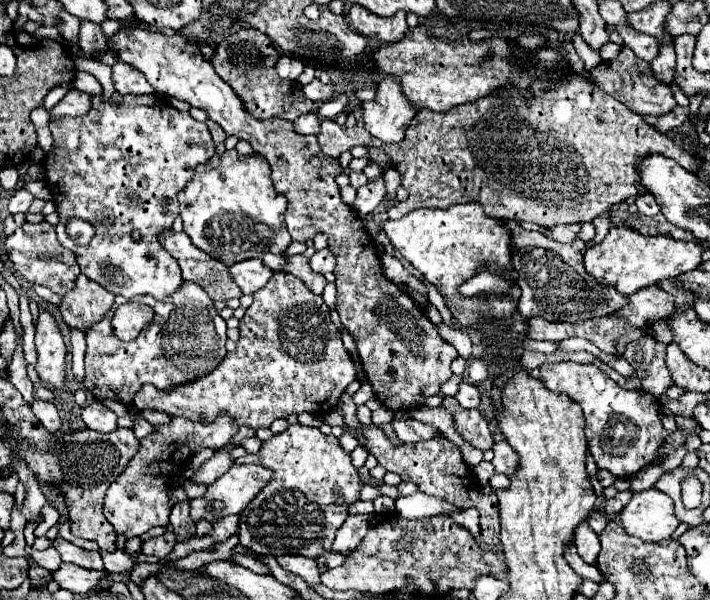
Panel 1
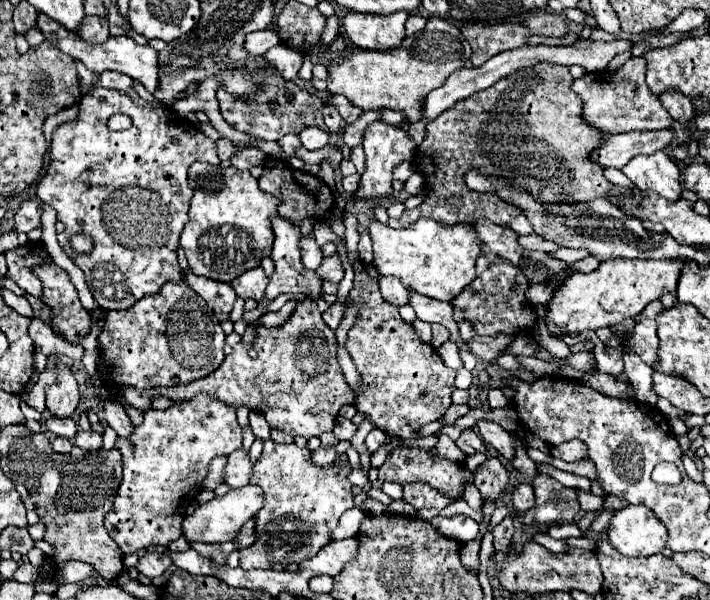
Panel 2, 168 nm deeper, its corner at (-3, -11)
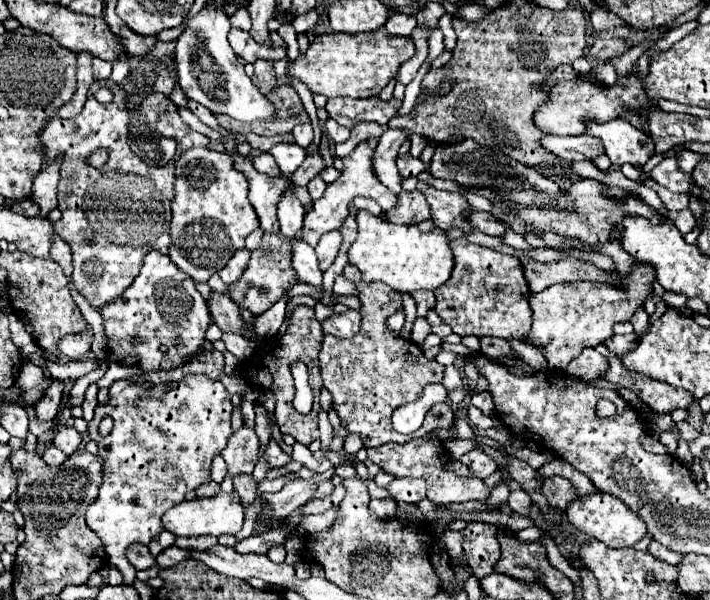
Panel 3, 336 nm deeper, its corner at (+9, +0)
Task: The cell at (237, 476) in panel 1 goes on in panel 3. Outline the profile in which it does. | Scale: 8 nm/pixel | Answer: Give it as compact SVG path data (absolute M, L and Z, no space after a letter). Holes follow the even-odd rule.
M218 492L212 498L194 498L184 500L182 504L174 504L164 516L162 524L174 536L202 536L202 534L236 534L244 524L244 508L240 504L240 496L236 492Z

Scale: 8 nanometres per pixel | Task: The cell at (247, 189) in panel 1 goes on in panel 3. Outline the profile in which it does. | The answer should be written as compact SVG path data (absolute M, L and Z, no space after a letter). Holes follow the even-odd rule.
M190 148L176 160L176 198L172 204L170 236L172 246L168 256L172 262L186 272L194 282L206 282L212 274L220 272L236 250L244 248L244 238L258 228L258 216L248 200L248 182L234 168L230 154L220 154L208 148Z

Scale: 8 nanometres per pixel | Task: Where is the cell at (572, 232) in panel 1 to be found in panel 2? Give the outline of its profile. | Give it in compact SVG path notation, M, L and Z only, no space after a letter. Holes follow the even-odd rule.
M536 233L524 235L524 237L520 235L520 245L522 245L522 247L528 247L528 249L532 249L532 251L544 251L544 253L552 253L552 251L560 249L560 245L544 239L544 237L536 235Z

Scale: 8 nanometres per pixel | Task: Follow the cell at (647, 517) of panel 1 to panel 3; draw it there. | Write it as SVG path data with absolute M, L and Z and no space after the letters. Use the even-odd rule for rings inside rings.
M596 492L596 494L590 494L586 498L576 498L568 506L566 516L578 530L588 534L590 538L596 538L596 540L604 542L608 548L634 546L636 542L640 542L646 536L644 520L634 510L630 510L620 498L616 498L612 494Z

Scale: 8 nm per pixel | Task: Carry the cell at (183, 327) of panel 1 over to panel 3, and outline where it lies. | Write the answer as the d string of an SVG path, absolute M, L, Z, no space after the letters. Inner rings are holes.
M150 252L132 286L122 296L100 308L106 332L106 352L120 358L138 358L134 368L144 372L172 370L184 366L188 358L200 354L206 342L210 316L206 300L196 290L194 280L160 252Z

